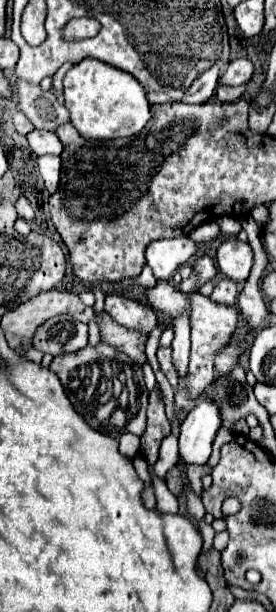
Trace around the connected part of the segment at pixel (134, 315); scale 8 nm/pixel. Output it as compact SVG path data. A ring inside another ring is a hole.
M107 296L105 298L105 312L121 326L141 332L145 336L149 336L157 326L157 314L153 312L153 308L149 308L143 302L137 300L129 300L125 296Z

